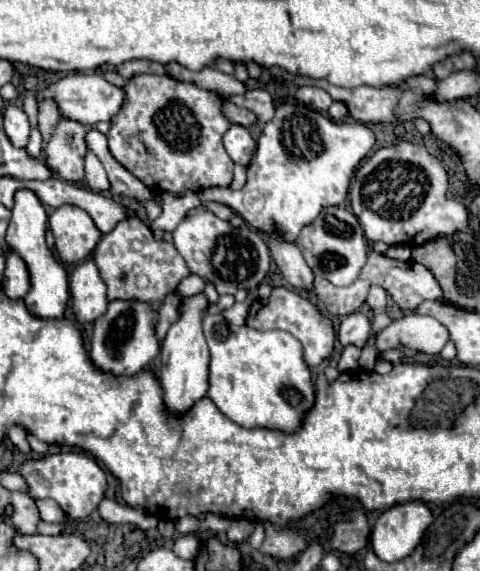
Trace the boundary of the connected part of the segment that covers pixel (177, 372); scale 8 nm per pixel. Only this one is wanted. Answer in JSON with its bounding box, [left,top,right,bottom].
[160,294,208,418]

